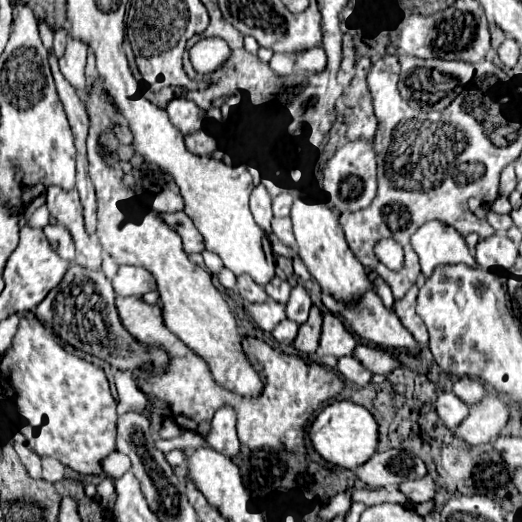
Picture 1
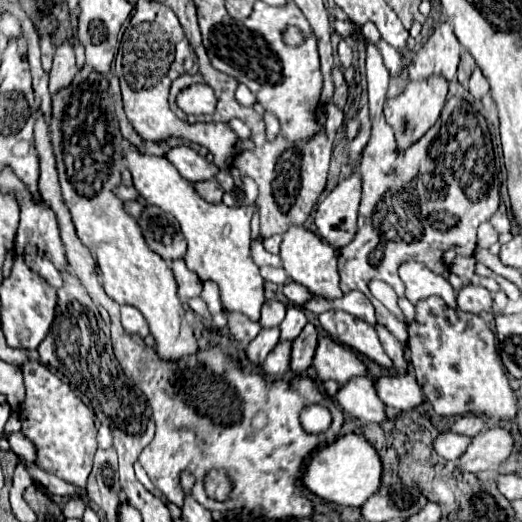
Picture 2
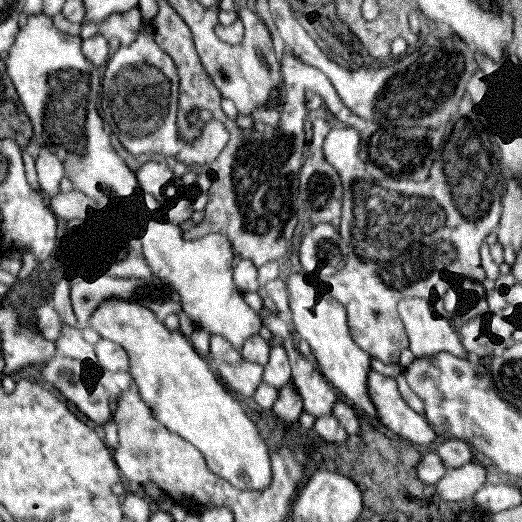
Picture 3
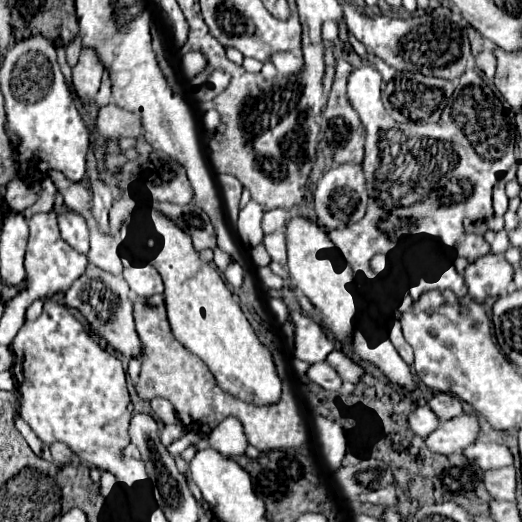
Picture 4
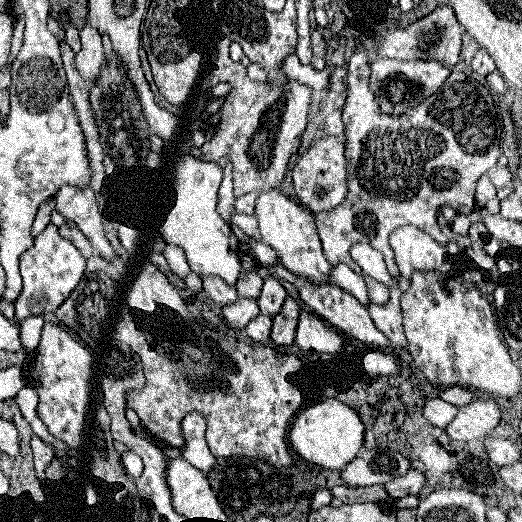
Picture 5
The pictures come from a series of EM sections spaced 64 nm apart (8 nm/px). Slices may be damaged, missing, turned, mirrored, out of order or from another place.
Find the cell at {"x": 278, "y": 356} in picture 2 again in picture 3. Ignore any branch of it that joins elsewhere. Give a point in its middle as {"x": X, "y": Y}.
{"x": 266, "y": 397}

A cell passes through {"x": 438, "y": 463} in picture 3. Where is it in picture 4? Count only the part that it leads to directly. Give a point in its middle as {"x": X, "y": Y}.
{"x": 423, "y": 421}

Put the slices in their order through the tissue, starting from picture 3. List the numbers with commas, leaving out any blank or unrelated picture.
3, 4, 1, 5, 2

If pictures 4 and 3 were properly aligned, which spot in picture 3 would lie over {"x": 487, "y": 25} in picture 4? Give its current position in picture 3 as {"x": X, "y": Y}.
{"x": 486, "y": 45}

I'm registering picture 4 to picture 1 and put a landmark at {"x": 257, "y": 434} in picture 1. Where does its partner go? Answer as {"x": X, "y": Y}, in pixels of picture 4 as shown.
{"x": 272, "y": 436}

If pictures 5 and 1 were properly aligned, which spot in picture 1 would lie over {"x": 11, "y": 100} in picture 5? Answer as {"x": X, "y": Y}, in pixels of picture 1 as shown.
{"x": 0, "y": 96}

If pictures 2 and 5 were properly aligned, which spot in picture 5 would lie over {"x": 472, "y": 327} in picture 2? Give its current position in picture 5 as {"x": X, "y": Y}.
{"x": 469, "y": 294}

